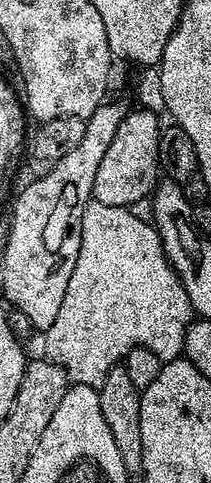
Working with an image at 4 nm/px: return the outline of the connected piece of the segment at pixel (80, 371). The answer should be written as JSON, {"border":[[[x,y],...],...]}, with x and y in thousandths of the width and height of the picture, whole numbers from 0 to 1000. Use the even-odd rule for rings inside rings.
{"border":[[[455,418],[408,422],[393,435],[393,484],[374,501],[374,534],[355,542],[355,559],[336,559],[336,584],[318,584],[318,609],[299,609],[299,634],[280,634],[280,652],[261,656],[261,667],[242,667],[242,675],[209,681],[204,687],[204,696],[213,696],[209,735],[242,752],[275,754],[327,776],[346,795],[408,795],[436,803],[474,805],[479,793],[498,789],[517,768],[559,760],[630,720],[720,725],[730,733],[754,733],[768,749],[844,743],[877,723],[877,694],[896,673],[924,660],[905,617],[886,617],[886,600],[867,592],[867,584],[848,584],[829,559],[782,532],[763,487],[744,482],[739,472],[701,453],[687,453],[692,458],[664,455],[640,441],[645,437],[607,431],[488,427]]]}

